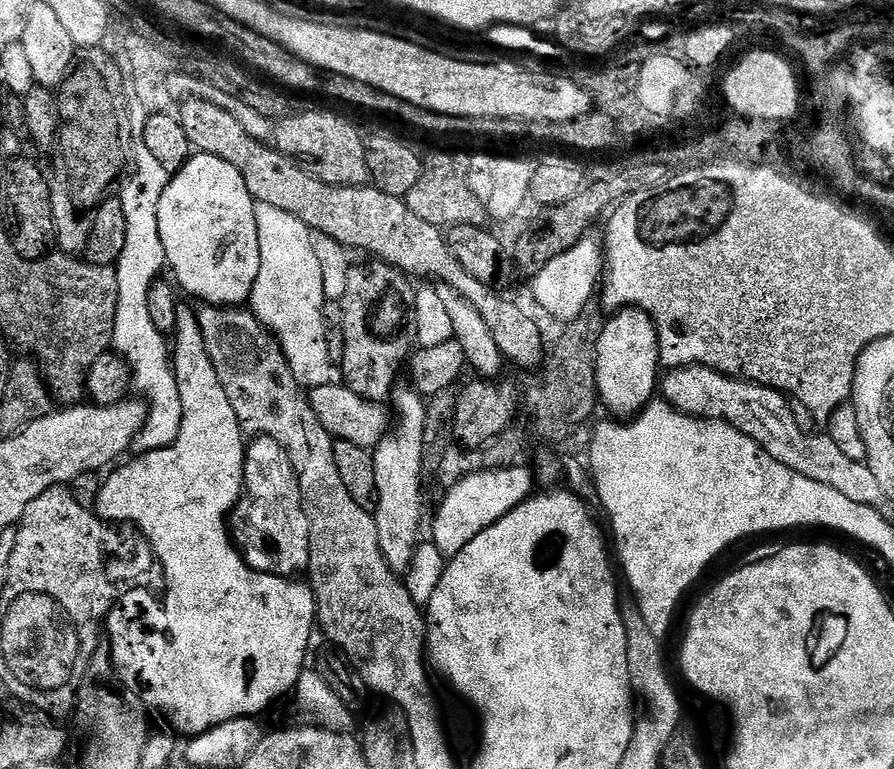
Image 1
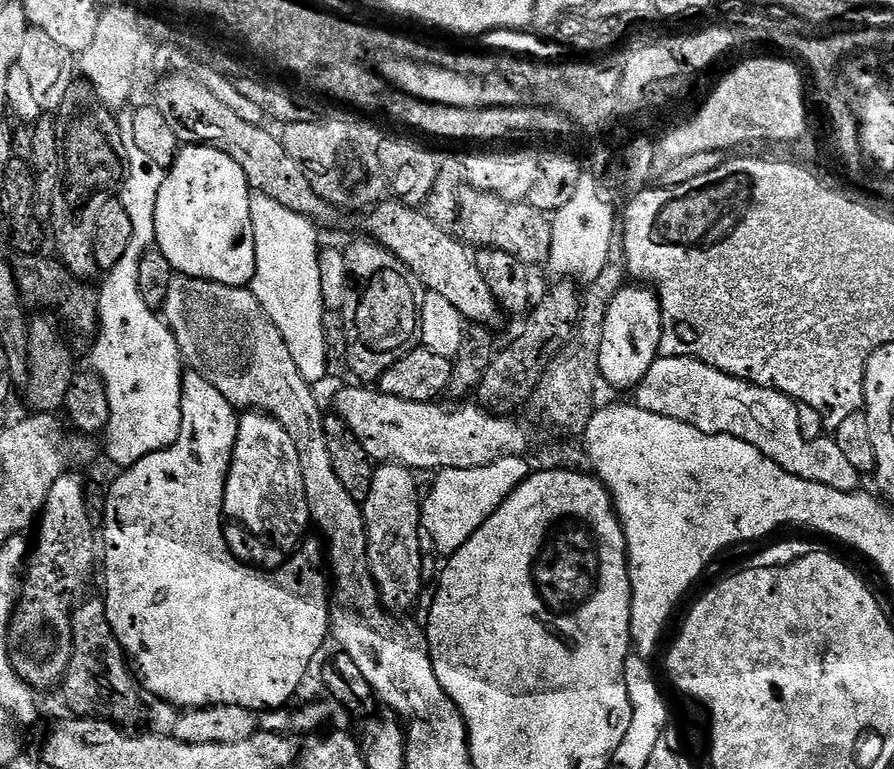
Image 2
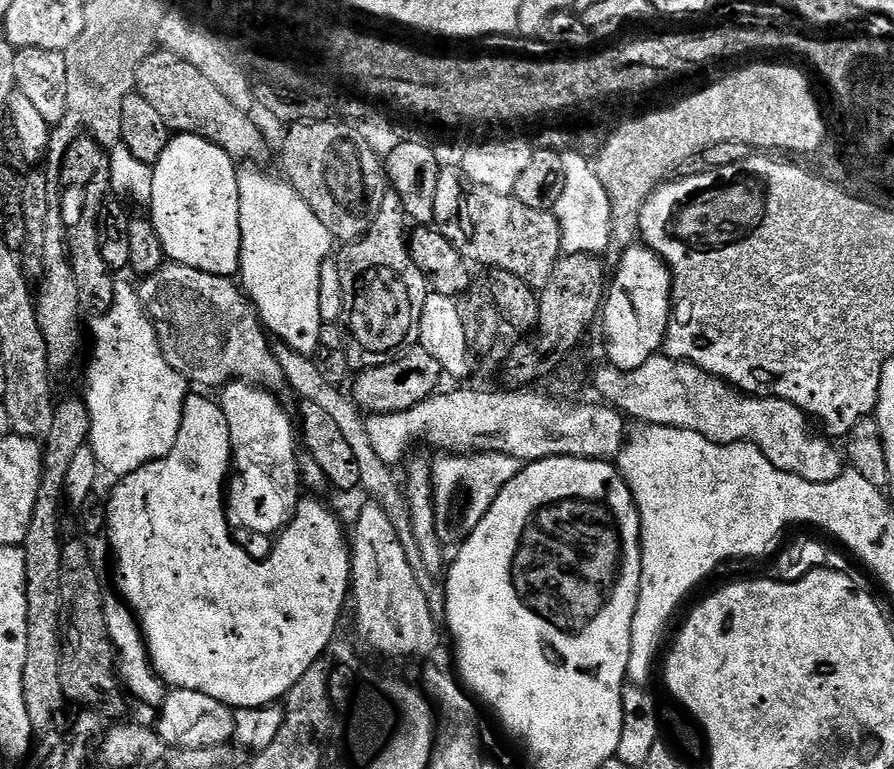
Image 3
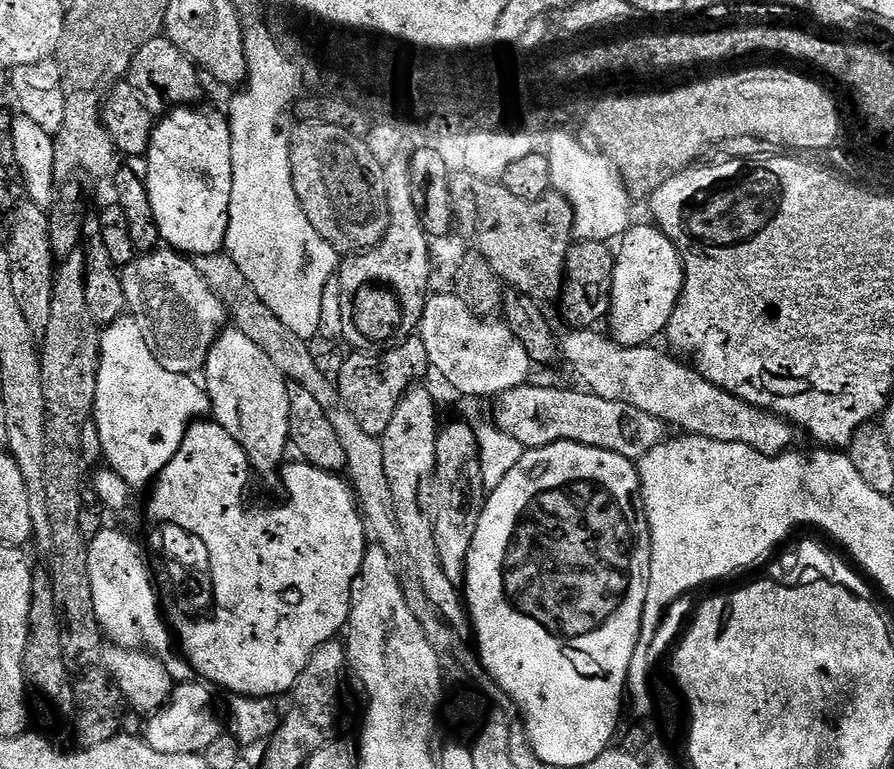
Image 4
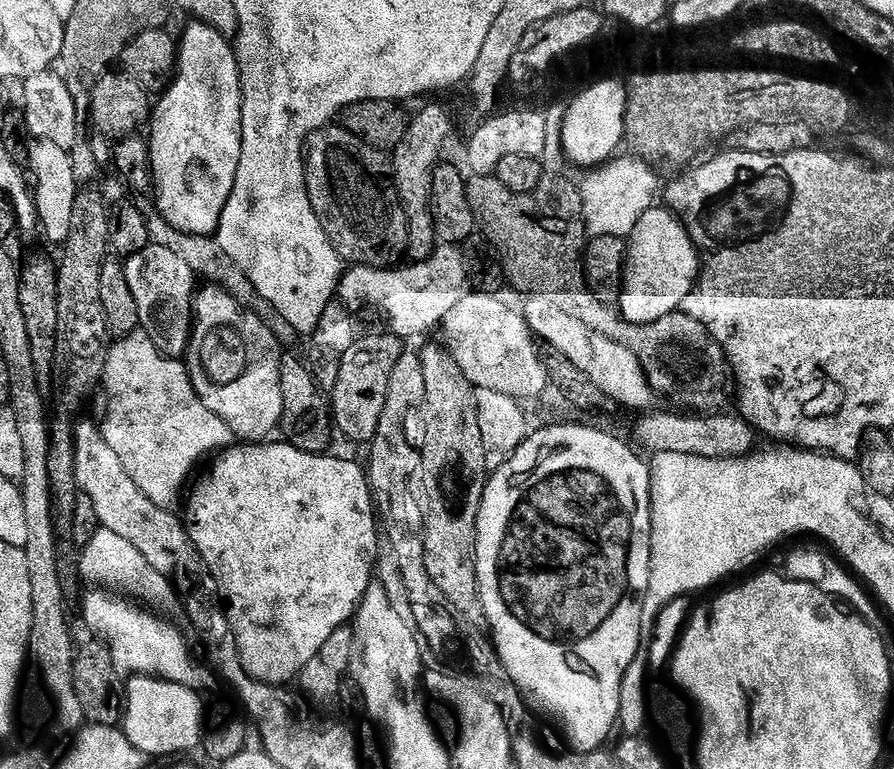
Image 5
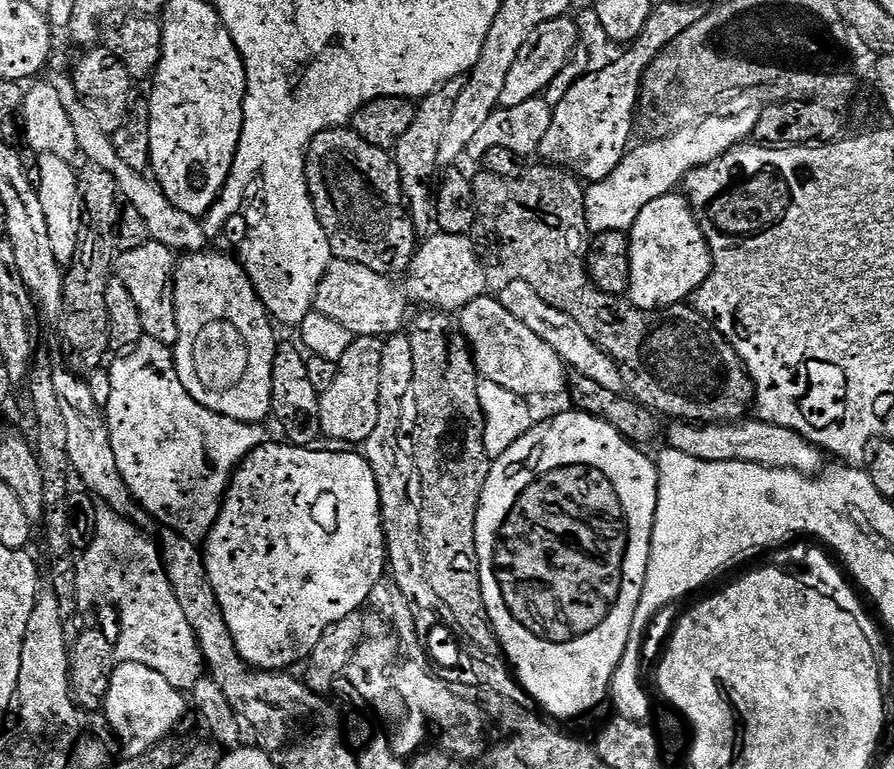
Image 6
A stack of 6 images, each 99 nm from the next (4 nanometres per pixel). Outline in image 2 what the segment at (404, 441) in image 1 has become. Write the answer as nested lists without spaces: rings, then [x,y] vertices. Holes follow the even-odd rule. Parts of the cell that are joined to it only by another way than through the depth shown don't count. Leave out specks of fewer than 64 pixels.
[[[384,462],[376,468],[374,482],[370,486],[370,494],[362,501],[364,509],[364,525],[368,535],[368,561],[370,570],[374,574],[374,582],[380,591],[380,601],[384,607],[393,614],[407,613],[407,608],[416,604],[420,591],[426,585],[426,579],[422,574],[422,564],[426,557],[420,552],[420,540],[422,541],[422,529],[420,527],[421,493],[416,493],[416,480],[413,469],[406,468],[395,462]]]

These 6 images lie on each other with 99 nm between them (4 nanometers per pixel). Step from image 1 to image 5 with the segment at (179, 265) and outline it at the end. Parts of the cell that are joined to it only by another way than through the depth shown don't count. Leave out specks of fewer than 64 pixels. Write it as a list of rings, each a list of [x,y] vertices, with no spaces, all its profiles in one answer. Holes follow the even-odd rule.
[[[199,22],[189,23],[184,37],[178,40],[176,75],[150,112],[150,151],[152,153],[152,183],[155,211],[174,230],[194,236],[215,237],[220,229],[222,210],[234,190],[238,162],[242,158],[242,96],[240,71],[233,45],[227,37]]]

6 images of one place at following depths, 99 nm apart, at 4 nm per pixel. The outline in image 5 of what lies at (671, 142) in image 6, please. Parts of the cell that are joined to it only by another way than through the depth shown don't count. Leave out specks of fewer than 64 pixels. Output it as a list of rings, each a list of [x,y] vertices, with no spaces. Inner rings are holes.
[[[624,154],[613,158],[606,164],[585,171],[584,181],[579,181],[584,227],[589,237],[593,236],[631,236],[638,218],[657,203],[656,176],[651,167],[639,158]]]

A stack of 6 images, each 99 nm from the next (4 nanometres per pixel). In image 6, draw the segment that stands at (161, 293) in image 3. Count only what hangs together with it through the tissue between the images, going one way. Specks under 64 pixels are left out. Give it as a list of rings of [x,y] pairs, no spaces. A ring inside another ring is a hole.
[[[149,242],[129,252],[119,253],[114,260],[114,272],[119,283],[130,290],[130,298],[134,298],[134,306],[138,306],[142,314],[145,337],[169,346],[175,345],[175,340],[182,336],[182,329],[176,321],[176,307],[172,297],[174,253],[166,246]]]

